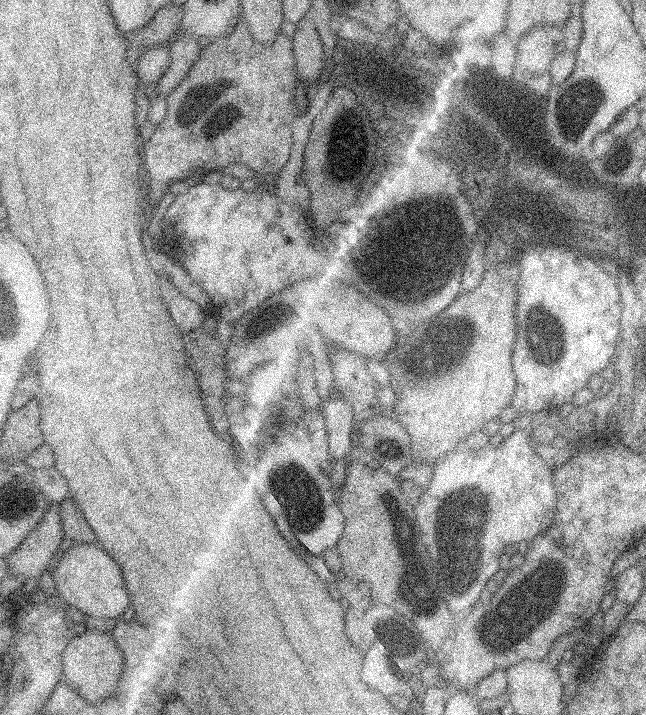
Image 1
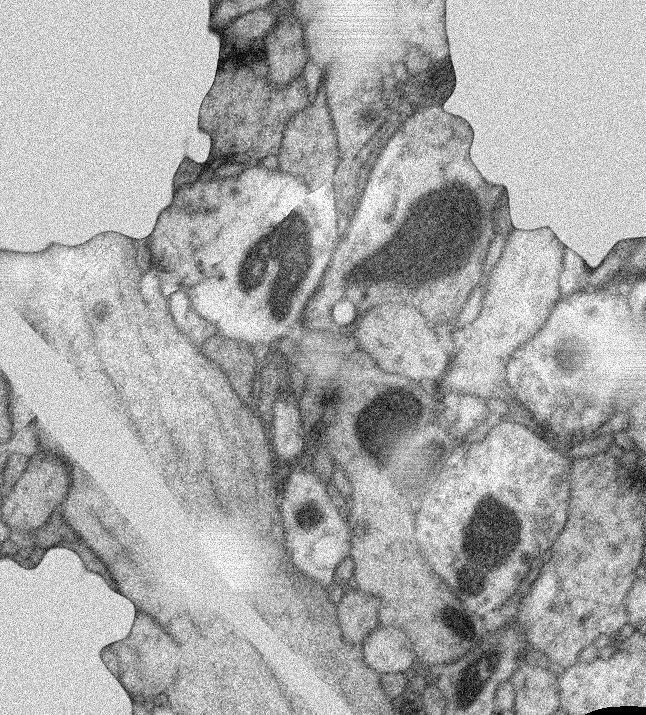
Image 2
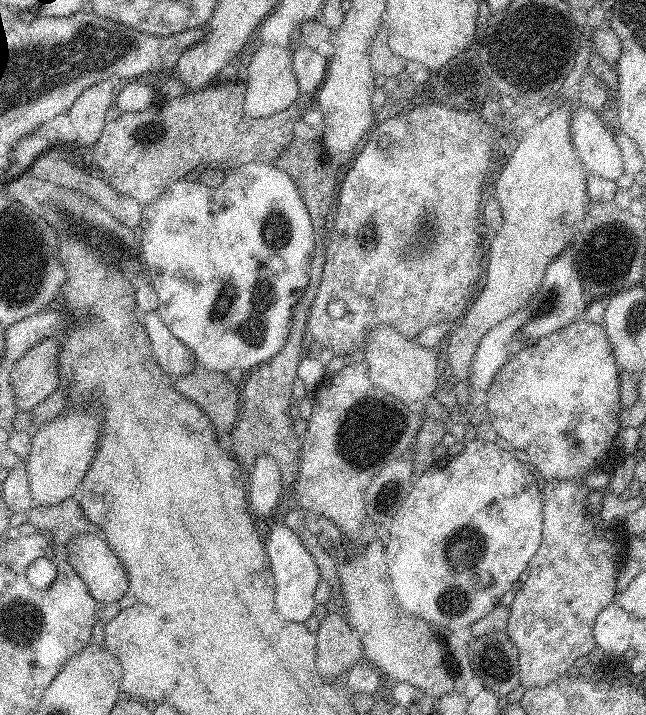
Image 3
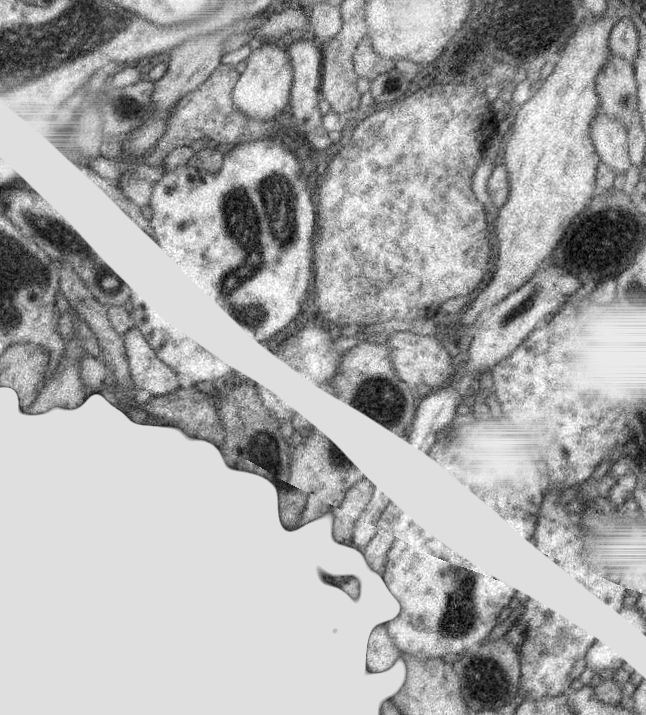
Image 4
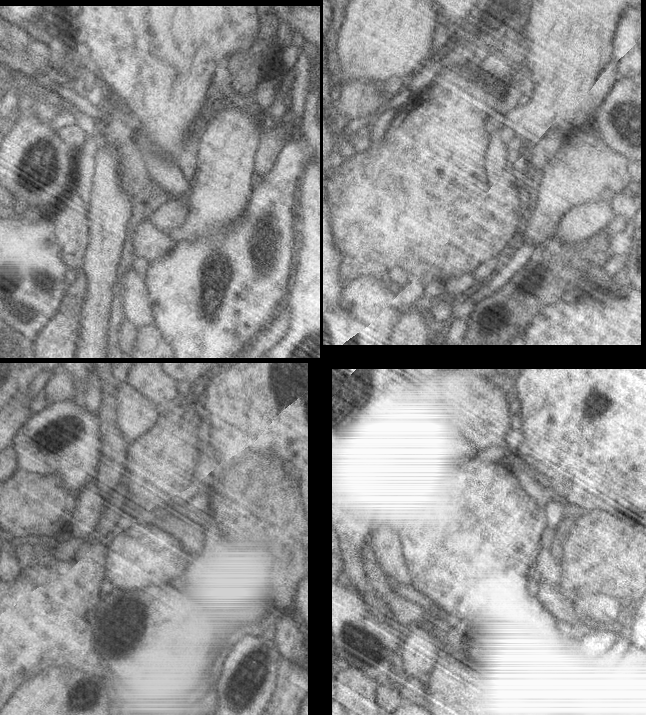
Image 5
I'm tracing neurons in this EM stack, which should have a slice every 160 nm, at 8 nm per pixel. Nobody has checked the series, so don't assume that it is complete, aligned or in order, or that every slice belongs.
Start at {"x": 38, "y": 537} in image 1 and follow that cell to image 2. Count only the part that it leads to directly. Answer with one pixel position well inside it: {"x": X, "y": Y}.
{"x": 40, "y": 492}

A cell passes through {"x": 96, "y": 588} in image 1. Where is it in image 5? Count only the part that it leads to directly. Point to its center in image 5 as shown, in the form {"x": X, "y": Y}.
{"x": 141, "y": 555}

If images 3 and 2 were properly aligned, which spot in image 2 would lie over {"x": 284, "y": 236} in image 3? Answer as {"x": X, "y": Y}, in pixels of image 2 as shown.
{"x": 305, "y": 218}

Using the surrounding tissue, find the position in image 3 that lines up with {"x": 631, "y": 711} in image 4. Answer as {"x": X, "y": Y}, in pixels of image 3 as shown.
{"x": 629, "y": 696}

